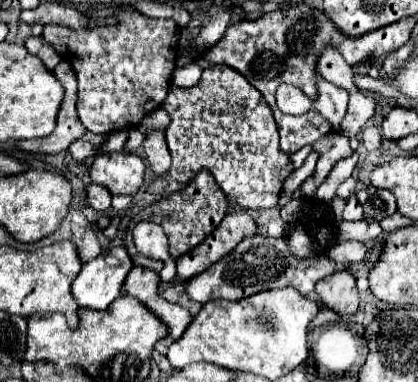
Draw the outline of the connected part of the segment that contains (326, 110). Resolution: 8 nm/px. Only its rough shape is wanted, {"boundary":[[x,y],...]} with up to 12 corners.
{"boundary":[[318,78],[314,108],[340,132],[346,90]]}

